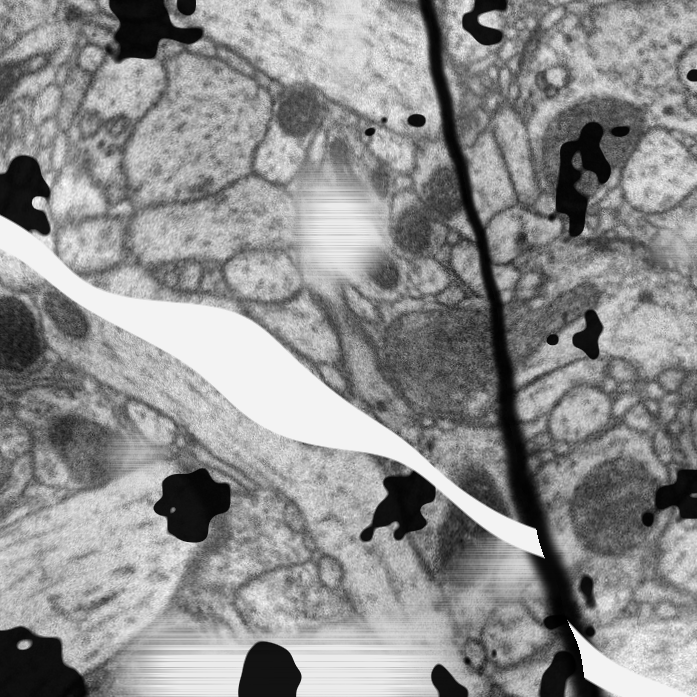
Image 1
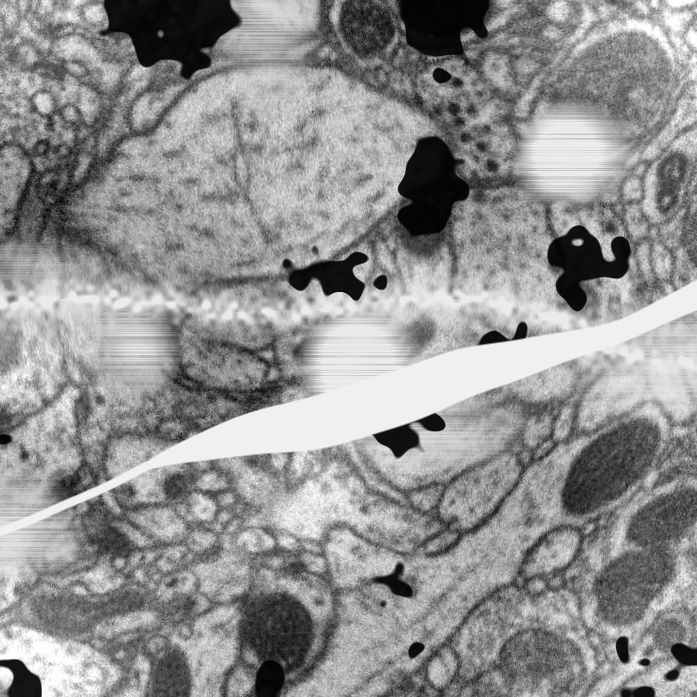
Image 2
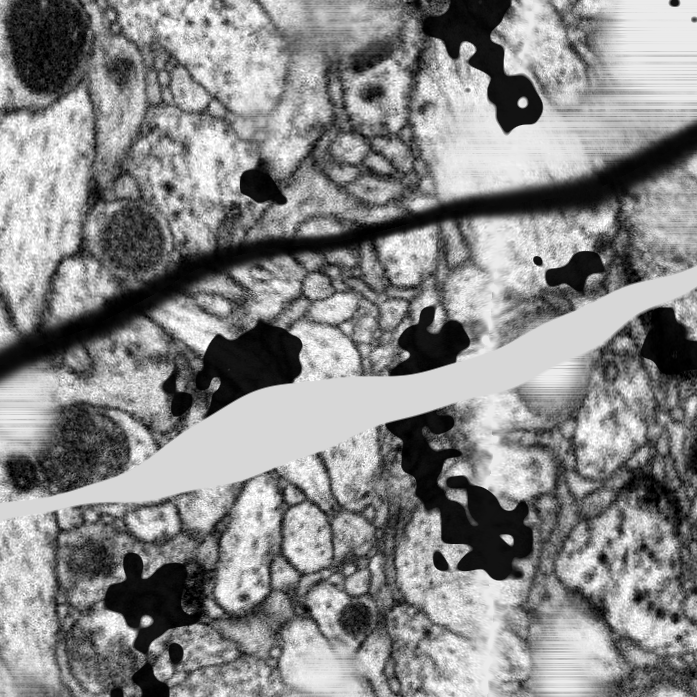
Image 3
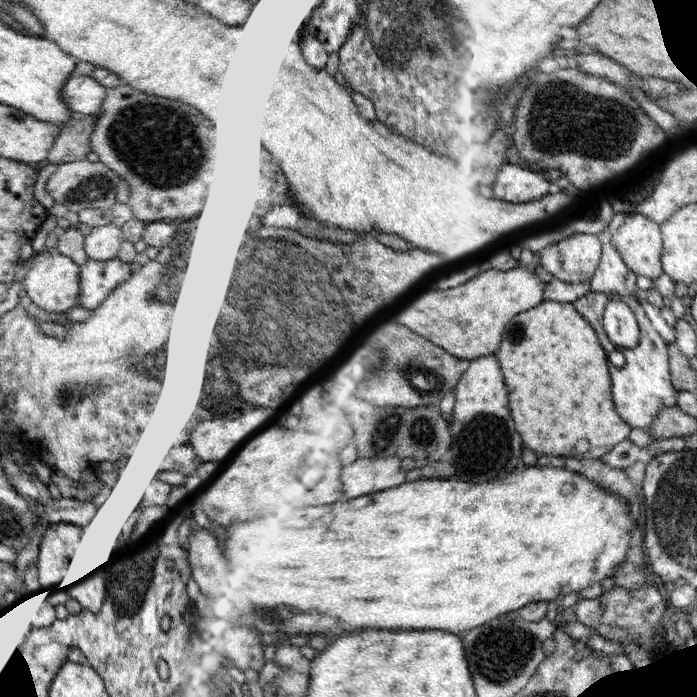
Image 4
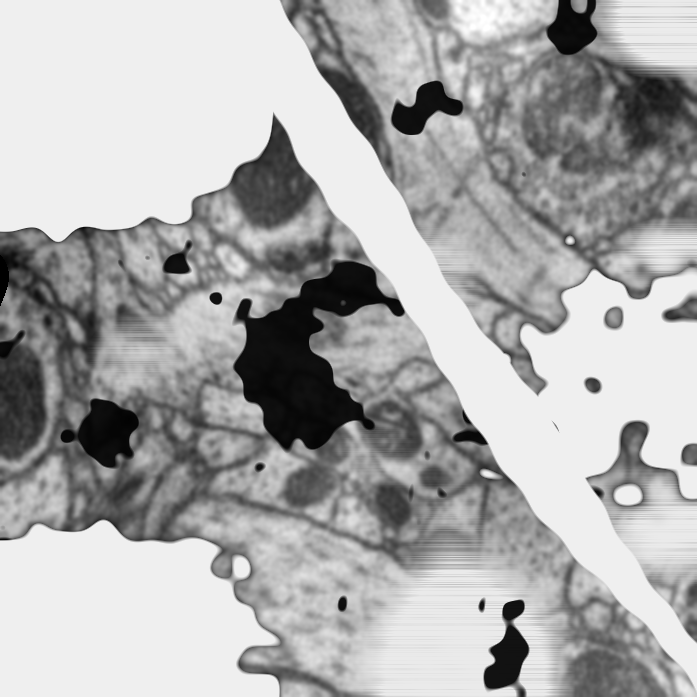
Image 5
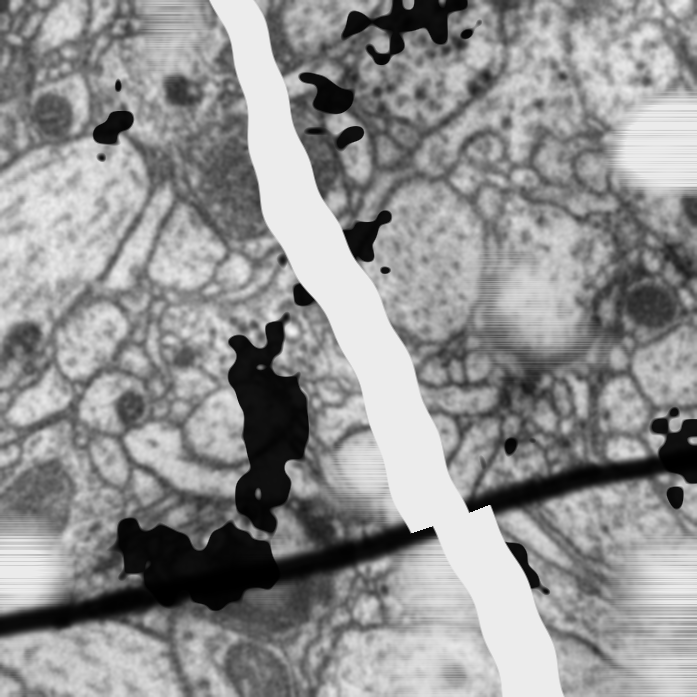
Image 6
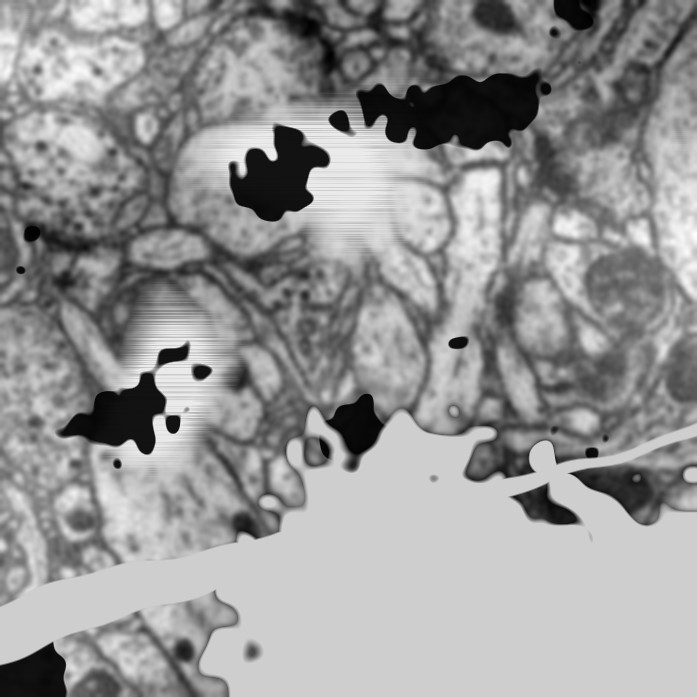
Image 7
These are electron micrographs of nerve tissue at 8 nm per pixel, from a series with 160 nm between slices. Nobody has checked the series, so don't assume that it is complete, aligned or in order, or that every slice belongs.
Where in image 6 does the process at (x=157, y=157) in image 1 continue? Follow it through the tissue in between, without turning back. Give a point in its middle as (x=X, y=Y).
(x=448, y=238)

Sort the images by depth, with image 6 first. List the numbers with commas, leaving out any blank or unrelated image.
6, 7, 3, 2, 5, 4, 1

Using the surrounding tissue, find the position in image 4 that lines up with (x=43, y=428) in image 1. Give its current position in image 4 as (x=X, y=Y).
(x=621, y=126)

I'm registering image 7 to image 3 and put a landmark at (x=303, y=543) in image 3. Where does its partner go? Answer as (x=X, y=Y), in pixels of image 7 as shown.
(x=423, y=210)

